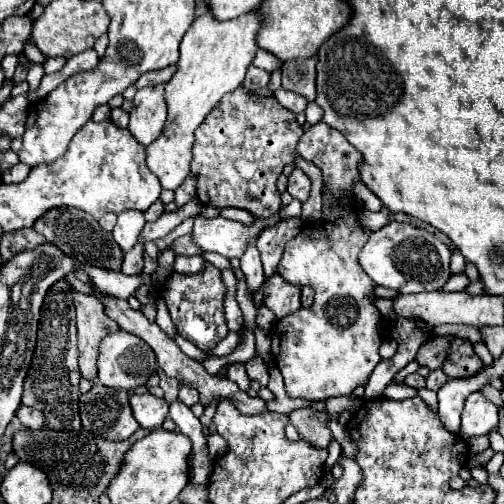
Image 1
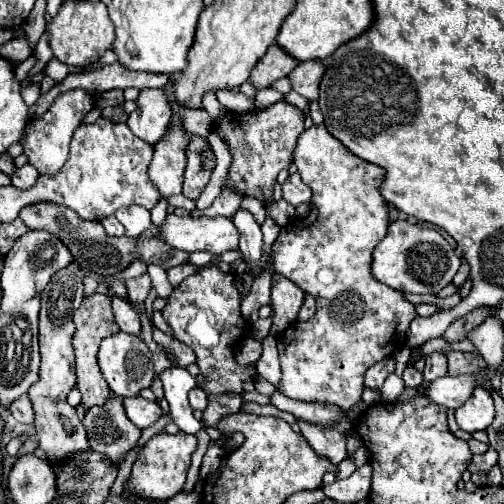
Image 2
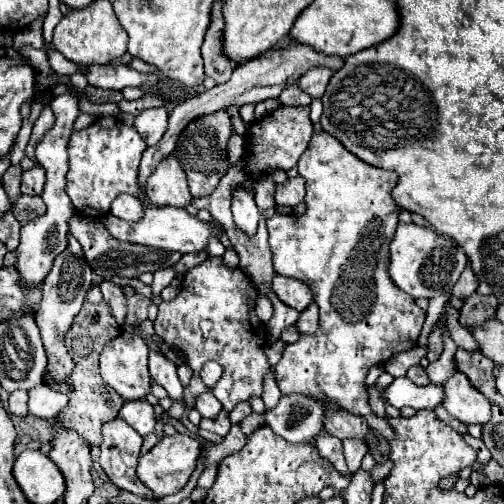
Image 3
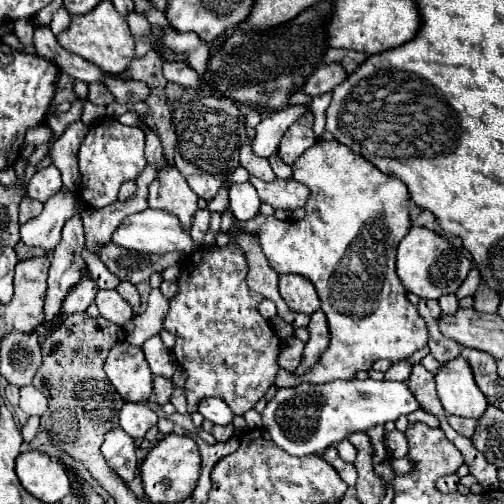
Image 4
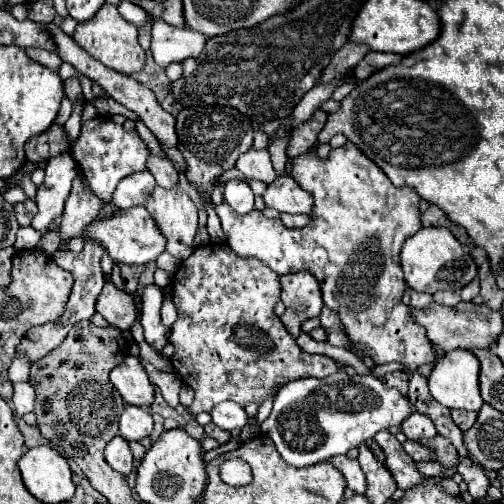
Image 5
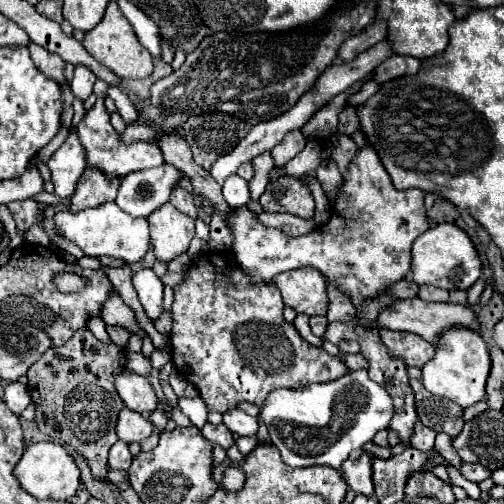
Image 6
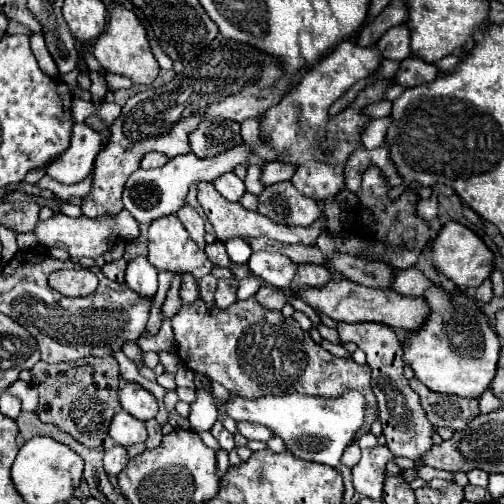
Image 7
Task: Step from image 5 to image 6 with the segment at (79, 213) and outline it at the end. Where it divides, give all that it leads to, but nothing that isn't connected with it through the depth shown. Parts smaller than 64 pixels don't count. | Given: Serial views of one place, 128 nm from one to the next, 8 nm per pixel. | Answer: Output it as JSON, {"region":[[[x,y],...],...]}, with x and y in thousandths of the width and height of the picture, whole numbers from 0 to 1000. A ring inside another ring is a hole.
{"region":[[[171,333],[155,357],[155,369],[139,393],[139,421],[151,425],[167,413],[187,413],[230,393],[238,357],[210,357],[190,333]]]}

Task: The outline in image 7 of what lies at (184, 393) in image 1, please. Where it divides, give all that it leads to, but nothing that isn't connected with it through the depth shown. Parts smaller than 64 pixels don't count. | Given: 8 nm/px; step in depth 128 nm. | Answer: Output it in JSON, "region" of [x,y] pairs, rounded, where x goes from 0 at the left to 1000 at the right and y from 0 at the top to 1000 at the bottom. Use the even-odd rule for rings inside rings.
{"region":[[[468,837],[472,861],[480,861],[488,873],[516,873],[516,877],[532,877],[540,869],[540,857],[532,857],[532,849],[524,849],[520,841],[504,841],[504,837]]]}

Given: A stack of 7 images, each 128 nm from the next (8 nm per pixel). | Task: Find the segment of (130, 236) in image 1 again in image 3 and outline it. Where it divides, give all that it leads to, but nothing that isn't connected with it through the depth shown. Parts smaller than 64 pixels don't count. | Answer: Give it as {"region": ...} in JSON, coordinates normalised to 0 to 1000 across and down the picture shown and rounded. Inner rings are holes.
{"region":[[[246,385],[222,401],[222,425],[250,440],[274,440],[286,425],[286,405],[278,405],[266,389]]]}

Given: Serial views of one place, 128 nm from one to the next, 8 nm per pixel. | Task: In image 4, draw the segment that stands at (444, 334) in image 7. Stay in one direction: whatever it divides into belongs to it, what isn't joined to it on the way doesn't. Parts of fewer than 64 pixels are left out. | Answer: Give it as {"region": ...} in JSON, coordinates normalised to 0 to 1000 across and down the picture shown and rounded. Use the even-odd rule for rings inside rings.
{"region":[[[921,710],[881,722],[865,746],[869,786],[889,821],[917,829],[952,829],[968,810],[968,794],[940,758]]]}

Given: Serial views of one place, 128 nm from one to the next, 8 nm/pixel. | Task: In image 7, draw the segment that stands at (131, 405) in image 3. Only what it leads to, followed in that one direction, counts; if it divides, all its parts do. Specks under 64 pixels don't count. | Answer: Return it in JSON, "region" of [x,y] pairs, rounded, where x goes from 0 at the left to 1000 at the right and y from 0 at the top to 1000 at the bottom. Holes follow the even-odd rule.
{"region":[[[234,817],[218,841],[218,869],[238,885],[290,877],[288,837],[258,825],[254,817]]]}

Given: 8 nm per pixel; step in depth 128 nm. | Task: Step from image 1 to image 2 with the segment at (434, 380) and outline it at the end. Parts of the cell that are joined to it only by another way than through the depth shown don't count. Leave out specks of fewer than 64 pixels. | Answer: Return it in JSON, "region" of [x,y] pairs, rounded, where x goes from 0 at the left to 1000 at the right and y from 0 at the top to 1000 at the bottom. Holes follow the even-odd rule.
{"region":[[[861,698],[845,710],[845,730],[841,730],[841,754],[845,758],[861,758],[865,750],[885,742],[885,706],[877,706],[873,698]]]}

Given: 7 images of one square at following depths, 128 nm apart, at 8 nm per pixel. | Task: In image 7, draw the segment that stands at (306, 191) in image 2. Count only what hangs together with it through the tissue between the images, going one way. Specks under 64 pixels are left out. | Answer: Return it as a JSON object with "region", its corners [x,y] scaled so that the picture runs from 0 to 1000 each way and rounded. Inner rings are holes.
{"region":[[[575,361],[528,369],[512,389],[512,401],[512,421],[552,444],[615,448],[639,429],[635,405],[611,389],[599,389]]]}

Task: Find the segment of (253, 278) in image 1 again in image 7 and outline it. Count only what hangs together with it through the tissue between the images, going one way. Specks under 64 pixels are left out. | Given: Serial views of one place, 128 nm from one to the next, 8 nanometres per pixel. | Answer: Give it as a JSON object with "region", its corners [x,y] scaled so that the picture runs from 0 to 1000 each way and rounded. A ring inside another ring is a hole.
{"region":[[[452,341],[452,345],[437,349],[437,357],[429,357],[425,369],[452,401],[472,401],[480,393],[480,385],[488,381],[484,361],[464,341]]]}

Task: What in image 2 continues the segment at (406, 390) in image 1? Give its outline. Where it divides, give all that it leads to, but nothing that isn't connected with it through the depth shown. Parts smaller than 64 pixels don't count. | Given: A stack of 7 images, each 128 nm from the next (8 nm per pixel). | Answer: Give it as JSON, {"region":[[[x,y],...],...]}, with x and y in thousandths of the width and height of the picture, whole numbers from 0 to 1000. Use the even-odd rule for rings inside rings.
{"region":[[[774,742],[762,758],[762,766],[754,770],[754,786],[762,798],[786,798],[790,786],[798,782],[798,774],[802,774],[798,750],[790,742]]]}

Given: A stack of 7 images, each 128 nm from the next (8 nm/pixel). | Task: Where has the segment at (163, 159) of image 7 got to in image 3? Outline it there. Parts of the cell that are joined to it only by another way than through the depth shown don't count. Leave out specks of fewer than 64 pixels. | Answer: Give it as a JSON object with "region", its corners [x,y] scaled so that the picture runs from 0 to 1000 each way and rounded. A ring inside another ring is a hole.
{"region":[[[194,234],[167,258],[143,262],[139,302],[139,337],[131,345],[131,385],[139,389],[143,409],[179,433],[198,433],[218,421],[218,405],[234,385],[262,385],[286,409],[298,409],[298,397],[286,373],[274,369],[274,329],[290,298],[278,266],[250,250],[234,234]]]}

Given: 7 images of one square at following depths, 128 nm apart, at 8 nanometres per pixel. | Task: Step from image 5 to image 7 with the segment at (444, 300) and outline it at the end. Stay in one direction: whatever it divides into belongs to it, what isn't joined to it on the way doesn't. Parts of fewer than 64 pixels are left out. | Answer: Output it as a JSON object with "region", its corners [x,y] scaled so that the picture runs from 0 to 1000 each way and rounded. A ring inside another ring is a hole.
{"region":[[[810,532],[802,540],[782,540],[782,563],[778,575],[802,583],[802,587],[841,587],[849,571],[857,571],[857,556],[845,552],[833,536]]]}

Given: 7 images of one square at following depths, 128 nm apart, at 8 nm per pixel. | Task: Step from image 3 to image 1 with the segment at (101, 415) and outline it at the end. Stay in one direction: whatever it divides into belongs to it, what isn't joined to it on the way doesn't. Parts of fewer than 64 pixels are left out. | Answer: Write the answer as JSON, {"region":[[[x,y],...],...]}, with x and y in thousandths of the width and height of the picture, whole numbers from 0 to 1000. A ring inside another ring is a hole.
{"region":[[[143,579],[151,611],[151,647],[155,647],[155,698],[159,698],[159,742],[163,750],[190,750],[190,706],[194,687],[206,667],[234,655],[234,643],[206,627],[202,603],[183,583]]]}

